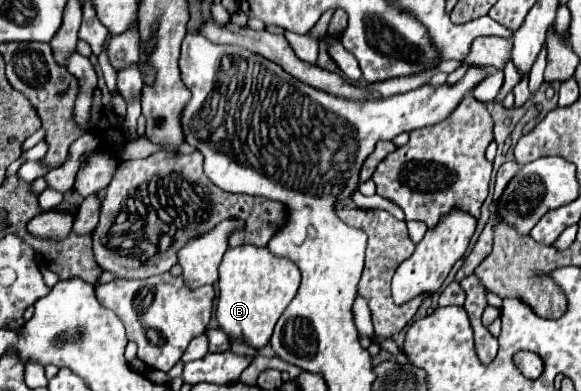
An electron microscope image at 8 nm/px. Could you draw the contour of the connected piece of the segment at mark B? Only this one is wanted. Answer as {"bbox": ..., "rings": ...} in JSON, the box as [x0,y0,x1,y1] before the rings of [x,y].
{"bbox":[217,245,301,349],"rings":[[[241,245],[227,249],[219,265],[219,303],[217,321],[231,339],[243,339],[259,349],[269,343],[273,327],[285,307],[295,297],[301,283],[299,267],[285,257],[273,257],[267,247]]]}

